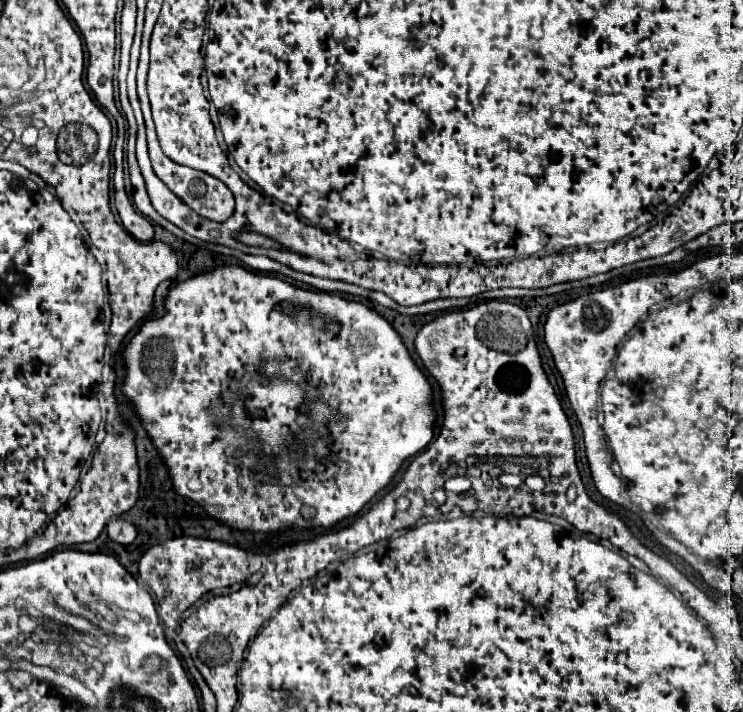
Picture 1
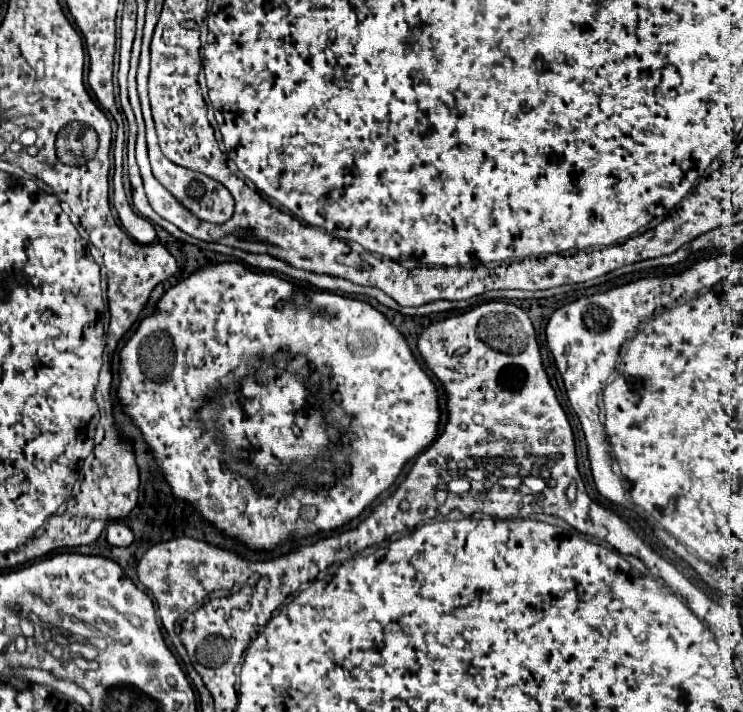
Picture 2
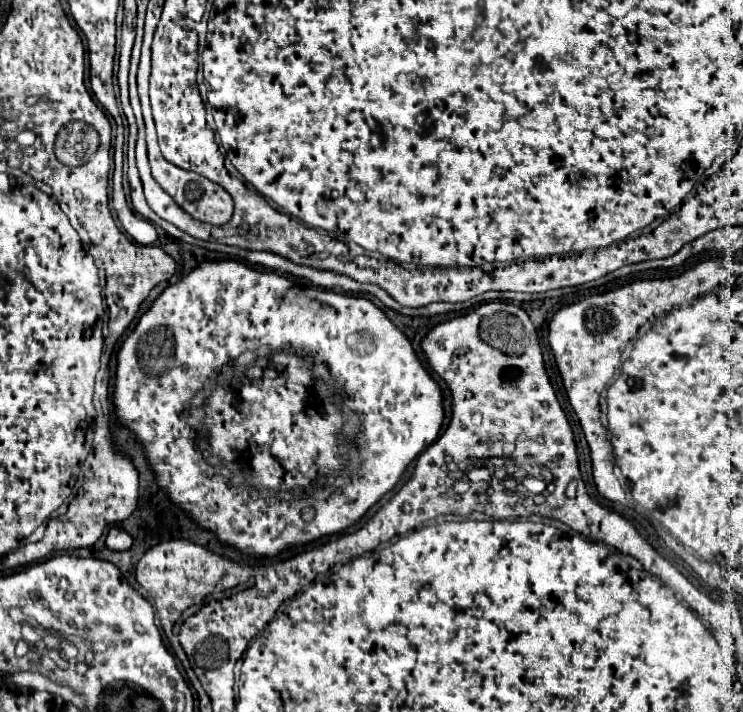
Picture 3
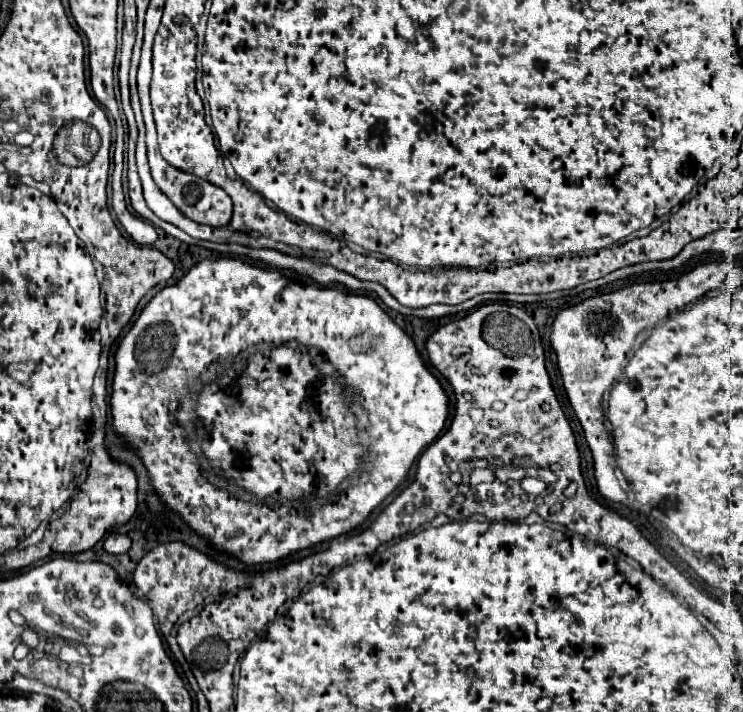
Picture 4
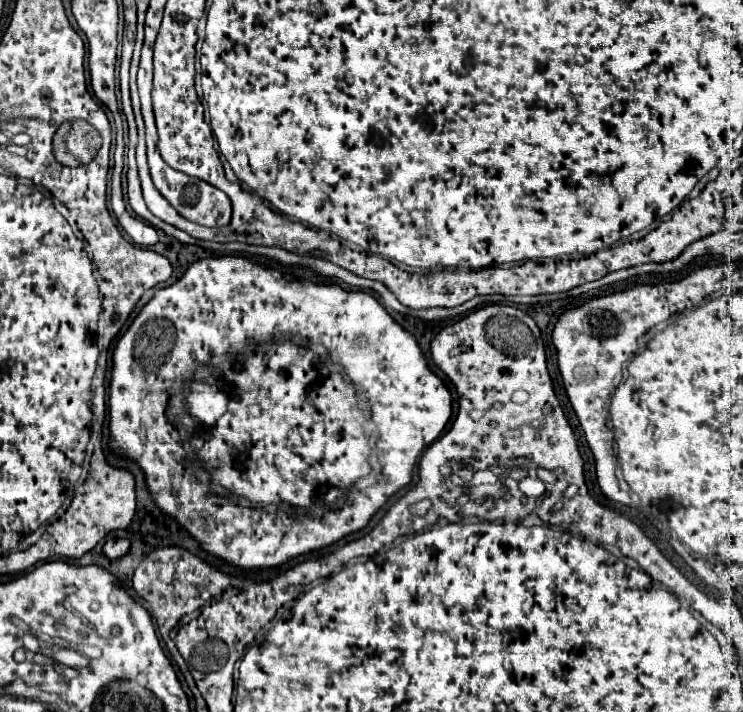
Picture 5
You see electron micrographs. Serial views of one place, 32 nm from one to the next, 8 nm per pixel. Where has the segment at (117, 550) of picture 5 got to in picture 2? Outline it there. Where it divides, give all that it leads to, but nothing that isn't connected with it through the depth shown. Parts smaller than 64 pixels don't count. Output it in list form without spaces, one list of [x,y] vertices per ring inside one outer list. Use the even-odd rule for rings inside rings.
[[[126,522],[108,524],[106,532],[108,532],[106,538],[108,538],[108,542],[110,542],[112,546],[122,546],[122,548],[126,548],[126,546],[130,546],[130,544],[134,542],[134,532],[132,532],[132,528],[130,528]]]

